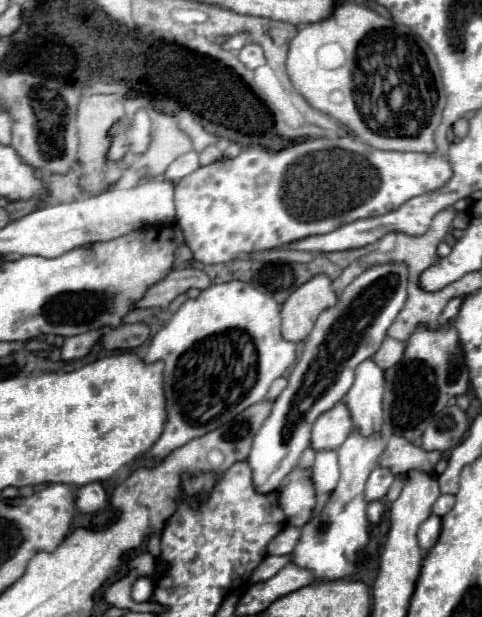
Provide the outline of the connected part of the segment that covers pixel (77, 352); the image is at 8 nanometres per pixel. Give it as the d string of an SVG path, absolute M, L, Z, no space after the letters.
M90 331L90 333L82 333L82 335L74 335L68 337L62 345L62 361L74 361L74 359L82 359L90 353L90 347L100 339L98 331Z

